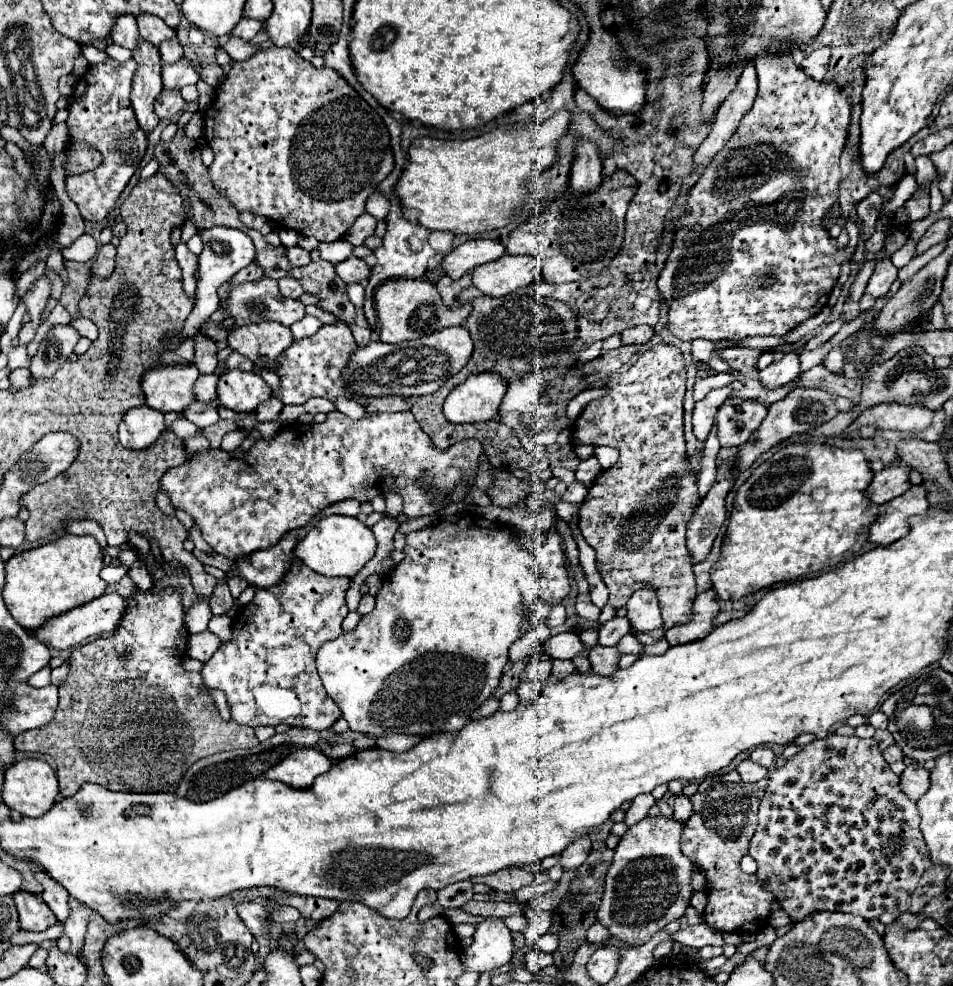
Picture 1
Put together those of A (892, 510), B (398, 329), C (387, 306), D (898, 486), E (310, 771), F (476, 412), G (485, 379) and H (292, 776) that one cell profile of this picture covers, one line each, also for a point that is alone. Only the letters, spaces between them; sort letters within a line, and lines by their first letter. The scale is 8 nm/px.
A
B C
D
E H
F G

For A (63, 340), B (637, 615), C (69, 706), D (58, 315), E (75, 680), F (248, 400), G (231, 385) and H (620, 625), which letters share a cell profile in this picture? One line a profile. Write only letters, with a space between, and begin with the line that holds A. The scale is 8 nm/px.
A
B
C E
D
F G
H

